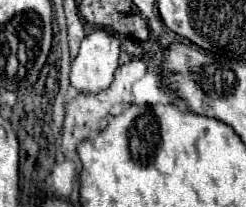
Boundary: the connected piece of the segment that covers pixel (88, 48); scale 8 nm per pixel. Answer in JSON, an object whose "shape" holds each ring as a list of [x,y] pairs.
{"shape":[[[93,28],[81,42],[79,56],[71,64],[71,86],[83,94],[105,90],[119,66],[121,38],[107,28]]]}

